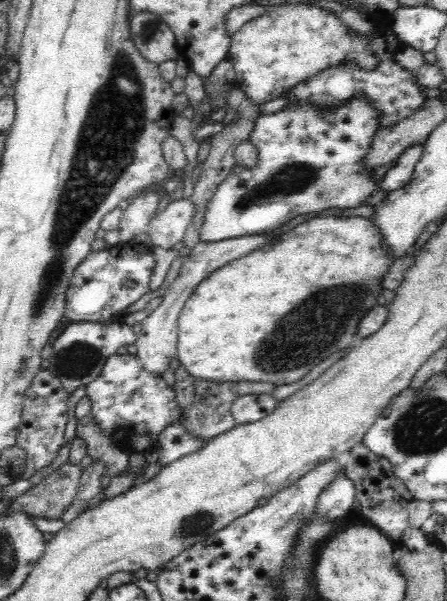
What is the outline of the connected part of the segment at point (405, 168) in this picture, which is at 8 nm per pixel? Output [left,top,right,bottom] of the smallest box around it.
[378,144,423,192]

